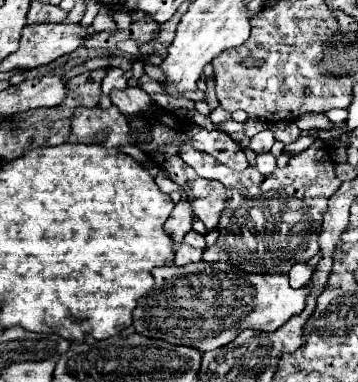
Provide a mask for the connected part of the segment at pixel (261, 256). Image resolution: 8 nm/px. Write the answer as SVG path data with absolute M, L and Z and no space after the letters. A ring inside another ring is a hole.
M309 130L315 142L303 150L301 154L293 156L283 170L275 170L271 176L261 176L255 168L247 168L243 172L233 172L231 168L219 164L211 154L195 150L193 146L183 144L179 148L179 156L185 164L189 164L201 178L211 178L221 182L227 188L227 206L221 212L219 220L219 238L213 246L203 250L205 262L227 262L243 272L257 272L257 274L287 274L293 264L307 262L311 256L299 256L303 250L301 238L309 238L309 234L319 232L313 220L321 220L327 208L329 196L337 192L341 180L333 172L333 160L329 154L327 144L317 136L317 130ZM239 196L257 196L253 200ZM297 198L299 208L287 204L285 200ZM301 246L301 248L299 248Z

